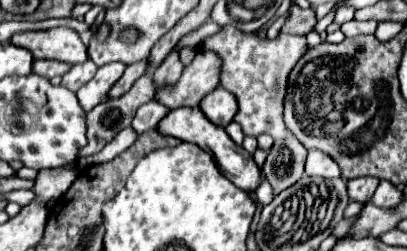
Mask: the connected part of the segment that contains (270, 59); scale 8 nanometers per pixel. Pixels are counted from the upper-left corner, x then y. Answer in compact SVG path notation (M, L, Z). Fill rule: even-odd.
M224 26L218 34L208 36L202 44L202 48L212 52L214 46L220 46L218 54L222 56L220 86L238 98L238 114L234 120L242 126L244 134L258 136L262 132L268 132L272 134L272 138L284 138L288 134L288 128L284 126L282 120L282 100L286 94L286 80L294 64L306 52L306 38L278 34L274 40L266 40L244 34L232 26Z

